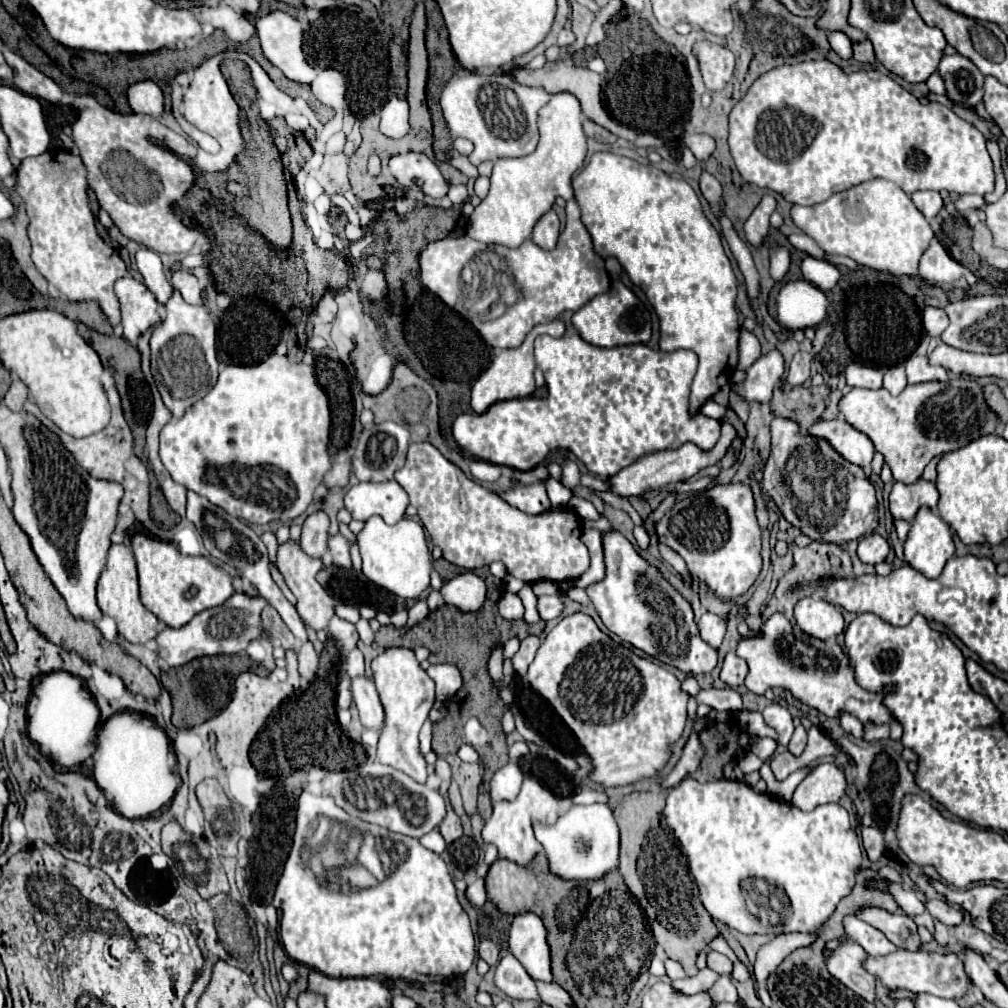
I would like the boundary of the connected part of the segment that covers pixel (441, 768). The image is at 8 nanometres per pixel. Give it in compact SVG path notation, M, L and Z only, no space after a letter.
M438 759L436 761L436 775L442 779L440 793L444 793L444 797L446 797L446 791L450 787L450 779L452 779L452 769L450 769L450 763L446 759Z

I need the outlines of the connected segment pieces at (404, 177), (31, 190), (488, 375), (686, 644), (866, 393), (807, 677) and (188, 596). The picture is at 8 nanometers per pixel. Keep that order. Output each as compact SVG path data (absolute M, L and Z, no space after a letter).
M406 153L390 159L390 173L400 185L416 187L424 195L440 199L448 193L448 181L442 177L440 169L424 153Z
M48 151L22 161L16 173L18 195L26 203L30 217L28 235L32 241L32 261L49 285L60 289L70 301L96 301L112 327L120 325L120 307L114 295L114 281L128 275L118 251L96 231L96 221L88 205L86 169L78 155L68 151Z
M552 321L546 325L536 325L536 329L532 329L532 333L528 333L528 337L524 339L524 343L516 349L504 349L494 361L492 365L486 369L486 373L480 375L480 379L474 383L472 387L472 409L476 413L484 413L490 405L498 403L498 401L508 401L508 399L524 399L530 397L536 391L534 385L534 339L538 335L550 335L550 337L562 337L564 335L564 323L562 321Z
M618 531L604 533L604 555L606 579L586 589L604 625L620 639L666 665L678 667L686 673L688 665L702 665L702 673L710 673L718 663L718 653L702 641L690 603L660 575L658 569L648 565Z
M970 377L944 383L930 381L906 385L906 389L896 397L892 397L884 387L876 391L852 387L838 401L838 409L844 419L864 433L874 443L876 451L884 455L896 481L916 481L936 455L956 451L976 437L994 433L998 427L998 417L988 409L982 397L982 387Z
M774 613L762 625L762 633L762 637L744 639L736 647L736 653L746 659L750 667L744 685L752 693L764 695L766 689L784 687L798 701L808 703L810 707L818 709L820 713L826 713L828 717L836 717L838 711L848 711L862 723L872 721L880 725L892 721L892 713L888 713L888 709L884 707L882 695L870 693L856 683L848 657L836 641L826 643L806 635L800 627L792 625L782 613Z
M134 535L132 549L138 563L142 603L168 627L186 625L196 613L222 605L234 593L232 579L206 557L186 557L172 543L146 535Z

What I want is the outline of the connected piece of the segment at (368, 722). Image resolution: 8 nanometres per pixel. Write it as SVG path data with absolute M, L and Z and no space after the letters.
M356 677L352 681L352 695L362 725L368 729L380 729L380 725L384 723L384 709L380 705L374 681L368 677Z

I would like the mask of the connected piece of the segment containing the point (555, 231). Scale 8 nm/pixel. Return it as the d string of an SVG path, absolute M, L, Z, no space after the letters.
M548 211L536 223L532 231L532 241L536 241L536 245L540 245L542 249L554 249L558 235L560 235L560 219L554 211Z

